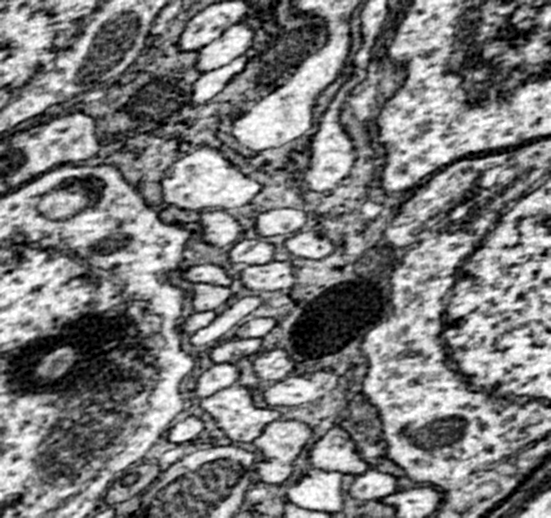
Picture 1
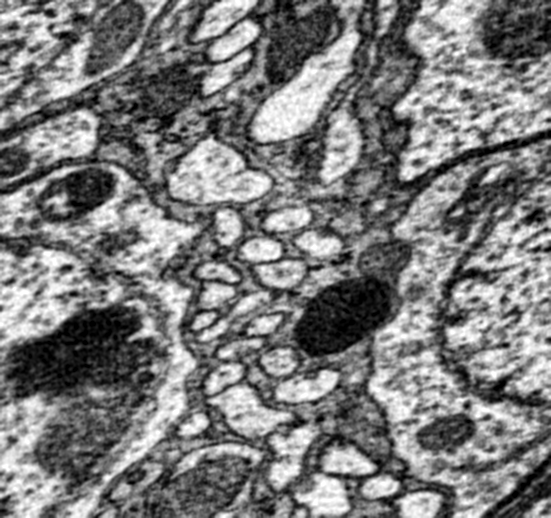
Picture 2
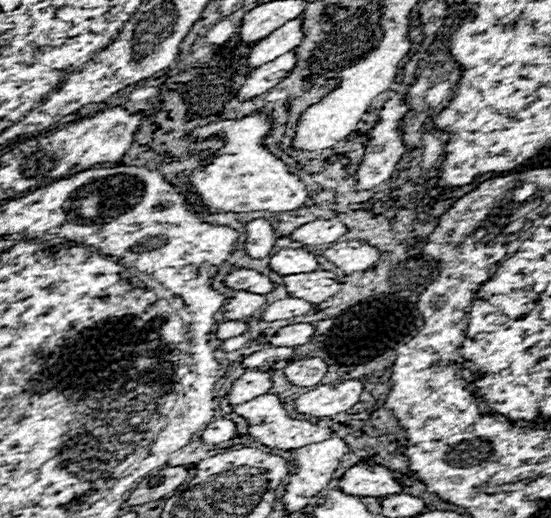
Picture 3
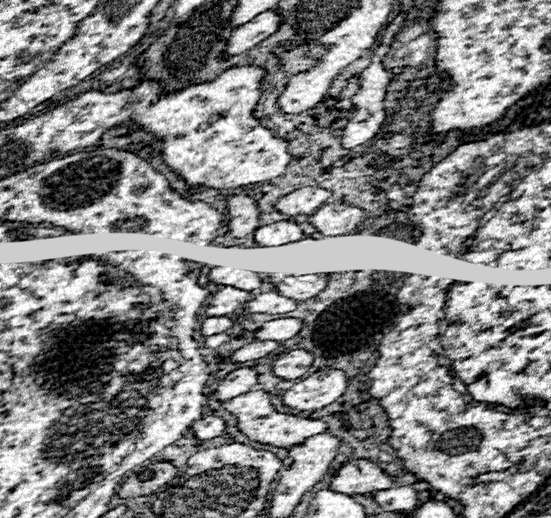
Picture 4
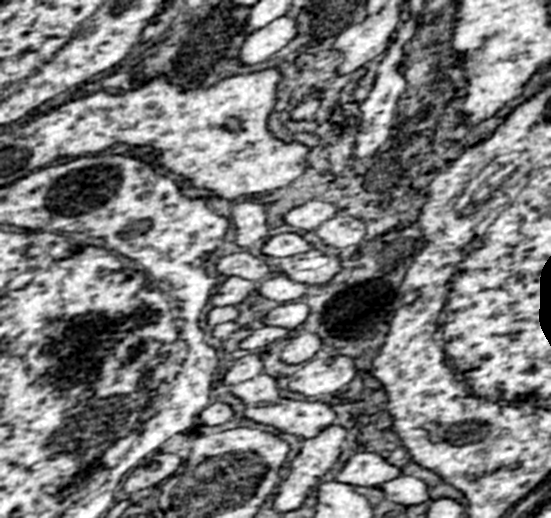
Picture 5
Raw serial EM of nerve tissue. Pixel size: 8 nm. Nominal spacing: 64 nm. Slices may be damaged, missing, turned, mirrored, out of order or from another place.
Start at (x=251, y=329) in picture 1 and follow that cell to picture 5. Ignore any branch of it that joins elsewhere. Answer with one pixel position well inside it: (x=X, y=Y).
(x=291, y=315)

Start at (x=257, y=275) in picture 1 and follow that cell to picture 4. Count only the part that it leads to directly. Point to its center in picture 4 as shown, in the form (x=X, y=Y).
(x=305, y=283)

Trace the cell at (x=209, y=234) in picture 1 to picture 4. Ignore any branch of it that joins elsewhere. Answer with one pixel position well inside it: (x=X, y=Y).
(x=243, y=214)

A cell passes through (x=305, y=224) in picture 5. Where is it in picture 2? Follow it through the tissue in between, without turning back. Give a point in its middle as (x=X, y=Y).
(x=286, y=220)

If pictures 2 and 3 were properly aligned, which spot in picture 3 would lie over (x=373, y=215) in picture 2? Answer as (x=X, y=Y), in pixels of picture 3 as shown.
(x=398, y=232)

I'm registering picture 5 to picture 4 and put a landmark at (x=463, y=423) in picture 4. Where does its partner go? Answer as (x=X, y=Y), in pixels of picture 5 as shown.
(x=463, y=415)

